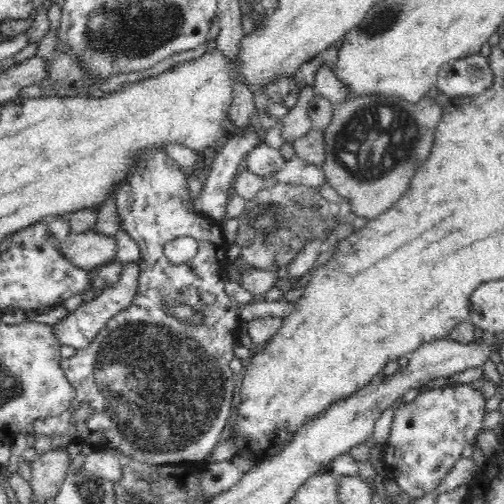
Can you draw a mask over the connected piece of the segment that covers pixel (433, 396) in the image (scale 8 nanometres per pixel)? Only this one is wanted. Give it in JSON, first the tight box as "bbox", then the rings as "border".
{"bbox":[382,383,486,500],"border":[[[468,383],[446,384],[434,390],[412,394],[400,401],[393,410],[394,417],[389,437],[382,445],[385,461],[390,467],[389,477],[394,479],[398,487],[412,500],[421,499],[426,494],[434,492],[444,480],[445,475],[460,460],[462,450],[466,446],[476,444],[476,437],[480,433],[482,420],[486,414],[484,405],[485,398],[482,392],[470,387]]]}

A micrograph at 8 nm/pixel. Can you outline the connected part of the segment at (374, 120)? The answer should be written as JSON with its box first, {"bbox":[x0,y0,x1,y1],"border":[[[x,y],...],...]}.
{"bbox":[323,96,443,220],"border":[[[396,96],[350,97],[334,110],[330,126],[323,134],[327,153],[323,162],[326,182],[331,184],[342,201],[343,198],[351,201],[351,211],[355,216],[370,220],[385,213],[405,193],[416,168],[428,158],[434,142],[435,128],[442,113],[443,107],[428,96],[416,103]]]}

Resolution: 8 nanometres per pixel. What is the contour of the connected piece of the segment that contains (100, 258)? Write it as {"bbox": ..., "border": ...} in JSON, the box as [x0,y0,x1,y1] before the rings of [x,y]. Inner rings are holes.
{"bbox":[60,229,118,271],"border":[[[94,229],[78,234],[70,233],[60,244],[60,251],[70,263],[90,271],[116,259],[116,238],[118,236],[102,235]]]}

